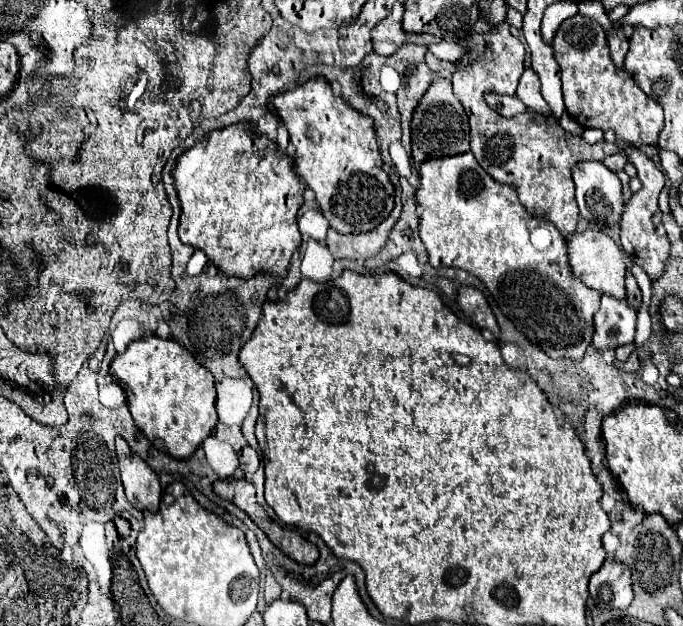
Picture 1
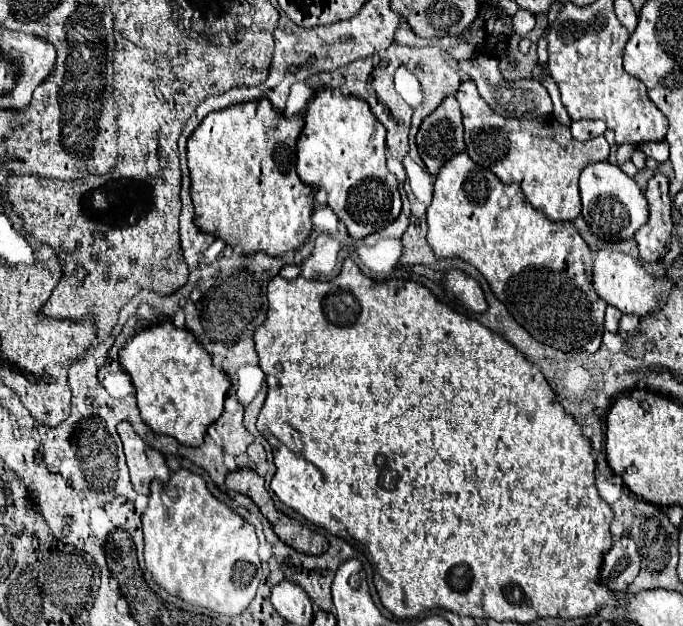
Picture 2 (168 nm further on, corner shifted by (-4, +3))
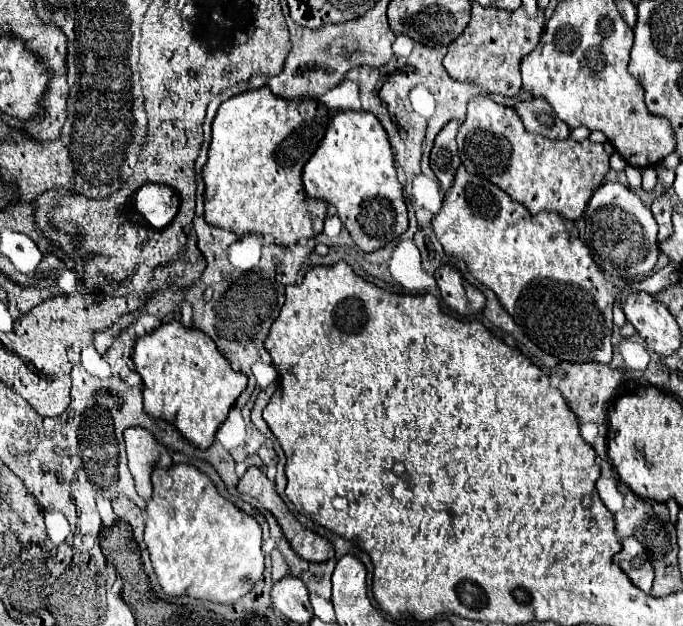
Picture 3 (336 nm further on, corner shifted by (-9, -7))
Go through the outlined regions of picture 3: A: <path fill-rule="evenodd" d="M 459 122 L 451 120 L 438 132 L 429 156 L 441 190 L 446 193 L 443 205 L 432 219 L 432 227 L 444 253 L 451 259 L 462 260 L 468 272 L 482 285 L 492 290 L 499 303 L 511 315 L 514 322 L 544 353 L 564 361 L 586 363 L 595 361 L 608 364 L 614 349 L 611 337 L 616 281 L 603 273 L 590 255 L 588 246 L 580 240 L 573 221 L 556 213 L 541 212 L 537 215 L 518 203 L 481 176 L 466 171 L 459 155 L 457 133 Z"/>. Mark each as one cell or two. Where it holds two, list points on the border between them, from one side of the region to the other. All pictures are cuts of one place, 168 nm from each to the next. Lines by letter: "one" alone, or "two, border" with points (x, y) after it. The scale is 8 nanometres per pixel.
A: two, border (461, 164), (455, 170), (450, 188), (445, 192)

